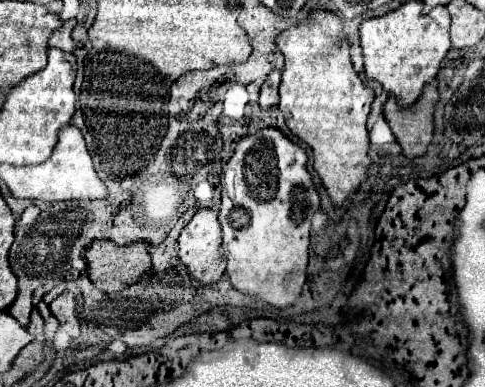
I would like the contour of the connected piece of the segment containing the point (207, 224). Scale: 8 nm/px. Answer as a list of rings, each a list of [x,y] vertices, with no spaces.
[[[213,207],[199,209],[179,235],[179,259],[189,269],[191,277],[205,285],[205,283],[219,281],[225,273],[227,259],[219,251],[221,251],[221,225],[217,221],[217,209]]]

